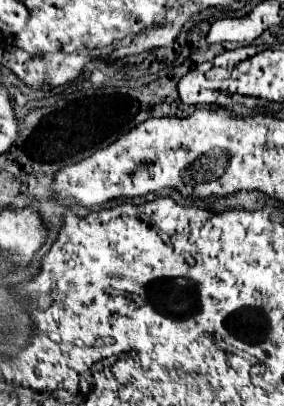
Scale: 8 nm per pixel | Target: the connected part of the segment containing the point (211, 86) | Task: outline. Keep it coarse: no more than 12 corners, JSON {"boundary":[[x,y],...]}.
{"boundary":[[248,49],[224,51],[180,79],[186,105],[216,105],[222,81]]}

